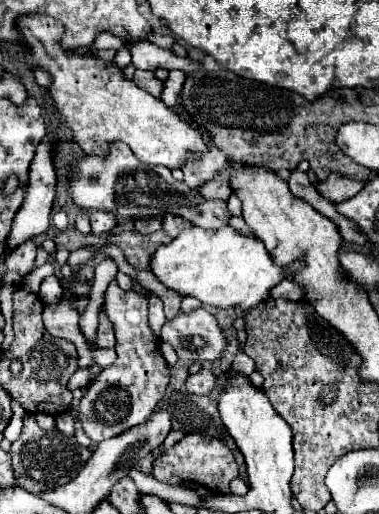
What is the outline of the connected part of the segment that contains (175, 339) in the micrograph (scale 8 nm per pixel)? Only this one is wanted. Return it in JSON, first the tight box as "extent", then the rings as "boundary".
{"extent":[160,308,228,362],"boundary":[[[204,308],[190,314],[182,312],[174,320],[168,320],[162,326],[160,336],[164,342],[174,346],[178,358],[192,362],[220,360],[228,344],[224,332],[216,324],[216,318]]]}

